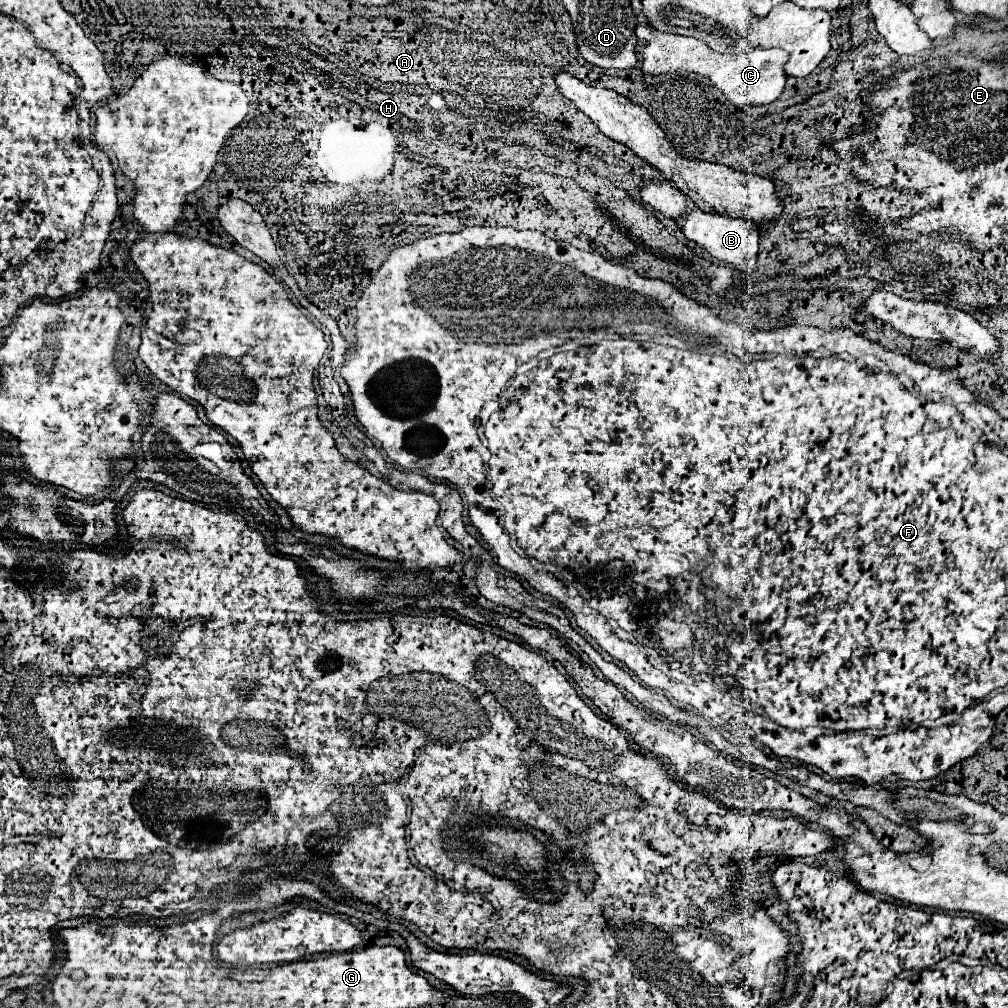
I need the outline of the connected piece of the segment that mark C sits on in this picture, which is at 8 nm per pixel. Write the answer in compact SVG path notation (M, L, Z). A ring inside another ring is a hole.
M653 30L653 38L645 44L643 50L641 69L647 76L657 76L661 80L677 76L681 72L699 72L707 76L727 96L729 102L737 106L755 106L755 104L771 104L781 96L787 80L787 74L783 70L787 60L789 54L779 48L771 48L771 50L761 48L755 50L753 54L729 56L729 54L709 52L709 46L697 38Z

